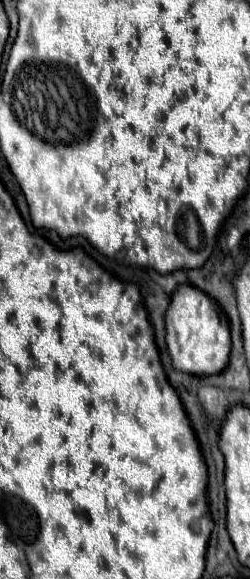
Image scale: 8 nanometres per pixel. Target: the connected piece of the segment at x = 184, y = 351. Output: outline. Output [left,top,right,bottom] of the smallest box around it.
[166,284,232,376]

